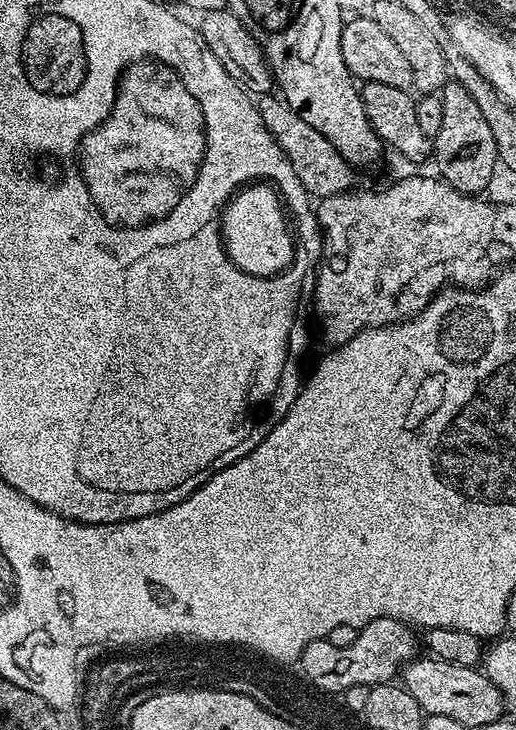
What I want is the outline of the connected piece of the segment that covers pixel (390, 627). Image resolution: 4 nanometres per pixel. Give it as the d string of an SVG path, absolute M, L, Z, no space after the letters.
M389 616L378 618L357 631L351 646L330 646L326 638L307 644L302 650L305 668L316 683L323 685L327 692L333 694L343 694L348 687L359 684L371 686L395 681L401 675L404 665L409 660L417 659L418 636L412 632L415 631L400 620Z

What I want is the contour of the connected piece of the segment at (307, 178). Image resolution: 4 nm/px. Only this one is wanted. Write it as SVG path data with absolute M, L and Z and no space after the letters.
M272 94L261 95L257 99L257 108L263 124L270 130L271 136L279 142L283 152L290 158L295 174L306 186L309 195L323 198L349 191L353 187L353 167L338 154L328 139L314 129L314 126L307 125L303 121L299 112L293 111L283 99Z

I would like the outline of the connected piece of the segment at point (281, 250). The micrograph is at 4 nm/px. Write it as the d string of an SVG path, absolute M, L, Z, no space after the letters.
M268 182L241 187L222 209L222 233L228 258L246 274L277 276L292 265L294 233L282 197Z

